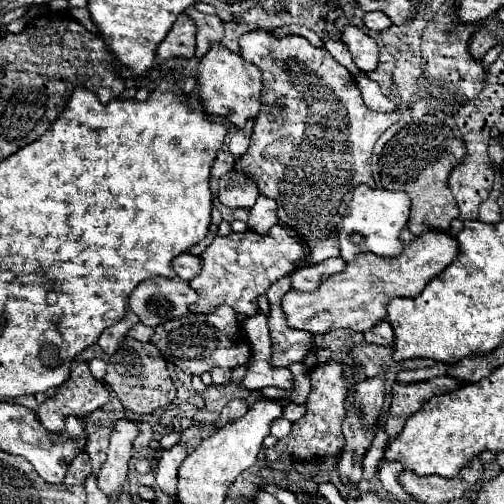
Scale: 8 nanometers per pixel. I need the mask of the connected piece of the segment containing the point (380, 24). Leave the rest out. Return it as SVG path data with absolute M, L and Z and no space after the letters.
M369 11L369 13L365 13L363 15L363 23L365 23L365 27L369 31L383 31L383 29L387 29L391 25L391 21L385 15L381 15L381 11Z

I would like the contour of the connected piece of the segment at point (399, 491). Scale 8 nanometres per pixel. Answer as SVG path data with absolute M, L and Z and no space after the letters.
M381 461L379 463L379 481L383 483L385 491L395 497L397 501L401 503L407 503L411 499L411 495L401 487L399 483L399 477L403 473L403 465L401 463L387 463L387 461Z

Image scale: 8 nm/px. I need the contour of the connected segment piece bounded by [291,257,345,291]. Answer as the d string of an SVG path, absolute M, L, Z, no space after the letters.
M341 257L327 259L325 263L319 263L319 265L299 267L291 275L291 289L297 289L297 291L315 291L321 285L321 279L327 279L329 275L335 275L341 269L345 269L345 261Z

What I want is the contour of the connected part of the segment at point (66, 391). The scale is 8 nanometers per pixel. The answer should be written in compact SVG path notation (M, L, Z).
M73 363L69 379L59 389L55 389L55 393L47 401L41 403L41 407L37 409L37 417L39 417L41 425L45 429L49 429L49 432L61 433L64 430L65 419L69 415L73 415L73 417L87 417L91 411L101 409L107 403L109 403L109 391L103 385L103 381L99 381L99 379L95 379L91 375L87 363Z

